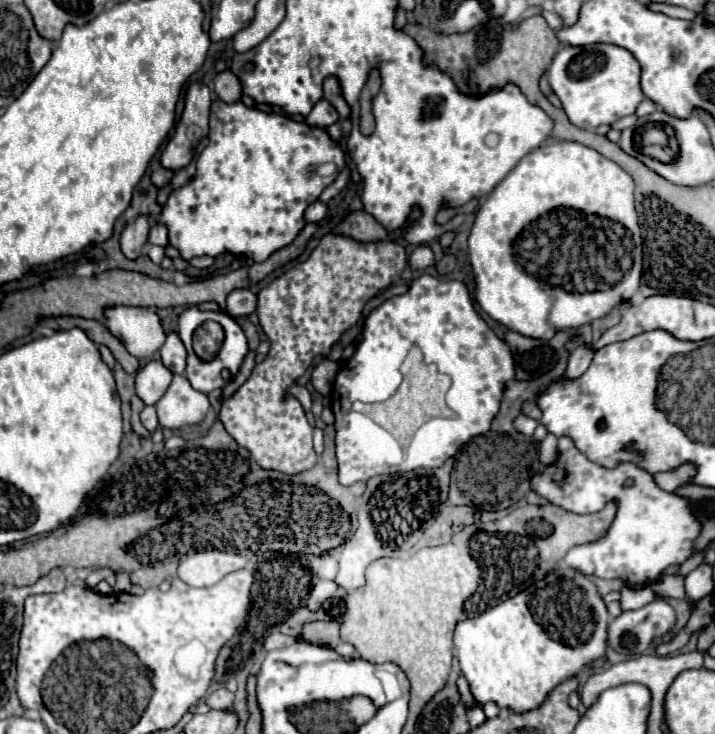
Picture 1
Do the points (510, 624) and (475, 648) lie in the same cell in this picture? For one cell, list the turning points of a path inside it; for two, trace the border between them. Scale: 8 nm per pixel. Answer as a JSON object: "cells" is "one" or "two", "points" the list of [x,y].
{"cells":"one","points":[[497,643]]}

